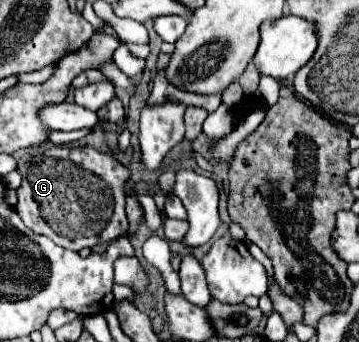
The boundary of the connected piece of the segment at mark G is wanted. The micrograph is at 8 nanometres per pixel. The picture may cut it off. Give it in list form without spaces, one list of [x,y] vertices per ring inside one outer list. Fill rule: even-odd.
[[[53,147],[19,167],[19,173],[23,183],[17,189],[17,213],[29,229],[53,239],[57,245],[81,251],[127,231],[123,183],[129,169],[111,155],[93,147]]]

